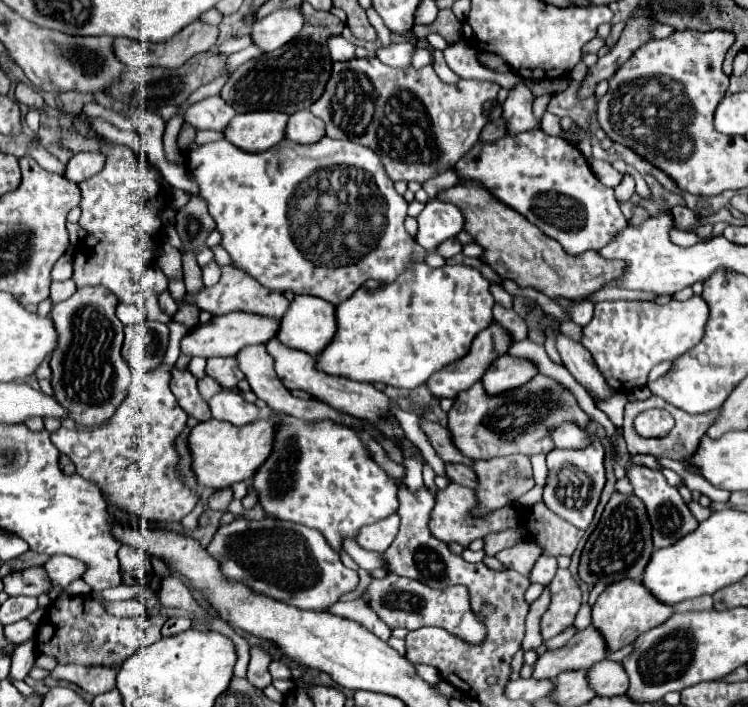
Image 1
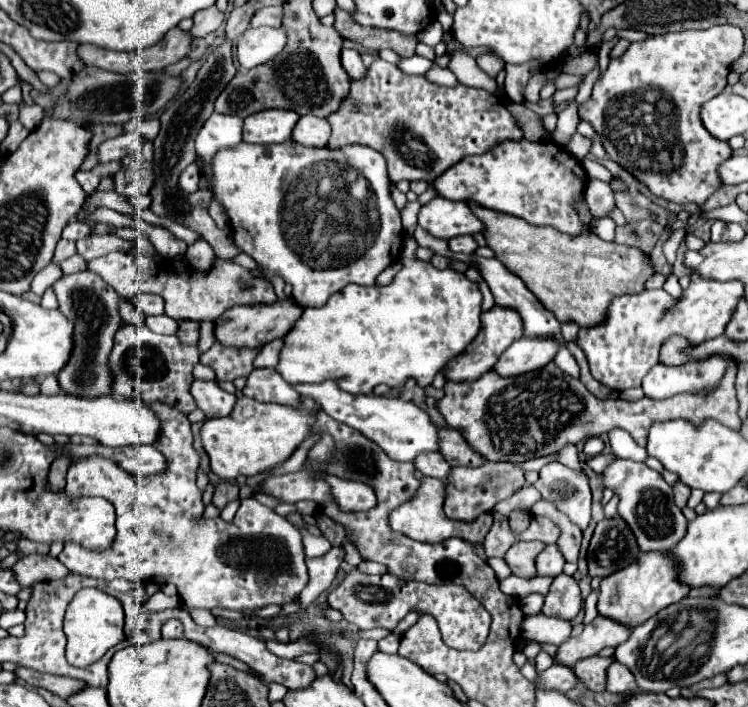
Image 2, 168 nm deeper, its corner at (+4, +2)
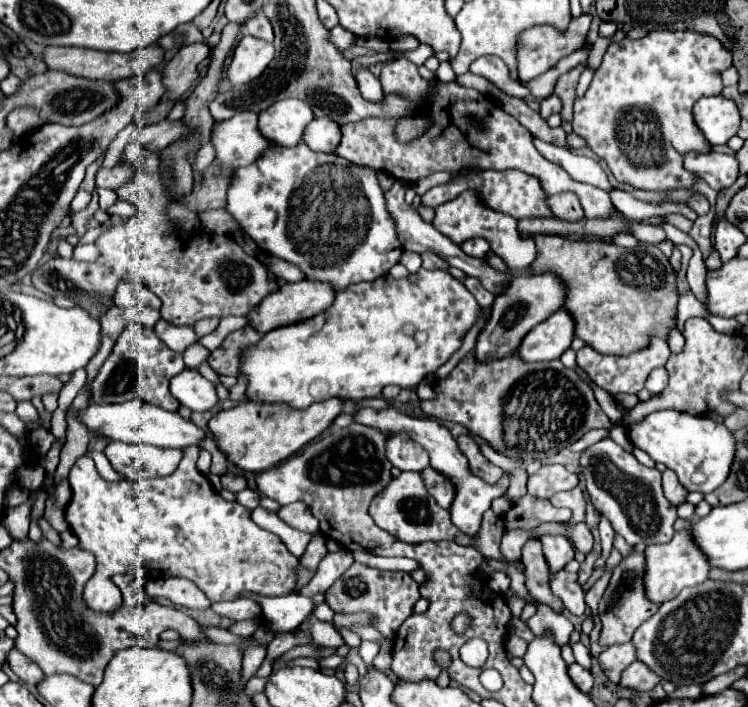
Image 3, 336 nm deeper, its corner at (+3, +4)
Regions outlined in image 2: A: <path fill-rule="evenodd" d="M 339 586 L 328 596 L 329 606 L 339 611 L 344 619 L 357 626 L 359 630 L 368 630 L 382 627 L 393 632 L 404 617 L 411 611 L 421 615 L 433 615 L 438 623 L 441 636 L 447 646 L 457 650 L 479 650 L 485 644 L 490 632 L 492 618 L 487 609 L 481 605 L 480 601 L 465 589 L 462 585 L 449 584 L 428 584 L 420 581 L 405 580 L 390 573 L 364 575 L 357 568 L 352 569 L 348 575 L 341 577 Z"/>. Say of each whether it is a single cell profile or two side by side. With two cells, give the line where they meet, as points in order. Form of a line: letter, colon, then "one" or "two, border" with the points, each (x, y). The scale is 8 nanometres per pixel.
A: one

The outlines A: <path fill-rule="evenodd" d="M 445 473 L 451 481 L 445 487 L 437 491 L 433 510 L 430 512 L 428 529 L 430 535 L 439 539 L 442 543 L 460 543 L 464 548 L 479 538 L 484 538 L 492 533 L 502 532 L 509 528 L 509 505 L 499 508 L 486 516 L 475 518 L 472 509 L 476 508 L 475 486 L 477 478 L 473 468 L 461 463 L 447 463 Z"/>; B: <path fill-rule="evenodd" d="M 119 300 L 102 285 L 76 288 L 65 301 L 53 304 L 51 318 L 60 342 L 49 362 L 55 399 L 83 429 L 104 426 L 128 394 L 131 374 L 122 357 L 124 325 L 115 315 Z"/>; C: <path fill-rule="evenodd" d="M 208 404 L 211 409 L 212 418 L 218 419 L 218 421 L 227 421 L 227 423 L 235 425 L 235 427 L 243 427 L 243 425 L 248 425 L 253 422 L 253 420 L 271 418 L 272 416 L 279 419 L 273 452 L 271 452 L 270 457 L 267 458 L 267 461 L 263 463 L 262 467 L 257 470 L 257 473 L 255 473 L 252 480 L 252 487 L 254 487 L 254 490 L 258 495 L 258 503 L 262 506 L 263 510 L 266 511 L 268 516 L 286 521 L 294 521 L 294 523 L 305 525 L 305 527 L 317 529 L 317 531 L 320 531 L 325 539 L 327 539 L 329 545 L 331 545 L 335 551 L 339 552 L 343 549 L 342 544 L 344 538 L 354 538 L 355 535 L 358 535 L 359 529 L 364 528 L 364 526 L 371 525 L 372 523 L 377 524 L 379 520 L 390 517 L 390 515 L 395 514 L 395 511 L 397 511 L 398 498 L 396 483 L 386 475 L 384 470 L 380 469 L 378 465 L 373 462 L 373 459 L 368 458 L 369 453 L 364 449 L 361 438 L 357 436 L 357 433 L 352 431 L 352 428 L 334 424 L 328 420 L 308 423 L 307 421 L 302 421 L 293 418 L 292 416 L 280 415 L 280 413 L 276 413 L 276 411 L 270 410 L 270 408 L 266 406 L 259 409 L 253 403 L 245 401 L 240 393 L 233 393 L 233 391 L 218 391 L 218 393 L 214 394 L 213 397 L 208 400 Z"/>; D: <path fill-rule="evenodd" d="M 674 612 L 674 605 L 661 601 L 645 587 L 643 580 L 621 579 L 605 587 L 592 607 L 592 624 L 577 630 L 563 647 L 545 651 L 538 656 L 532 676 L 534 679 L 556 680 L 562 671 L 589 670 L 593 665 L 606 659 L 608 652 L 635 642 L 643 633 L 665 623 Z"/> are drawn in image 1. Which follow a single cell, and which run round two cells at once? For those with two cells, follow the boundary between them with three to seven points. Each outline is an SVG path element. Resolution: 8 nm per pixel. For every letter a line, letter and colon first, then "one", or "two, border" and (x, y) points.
A: two, border (450, 482), (457, 482), (474, 490)
B: one
C: one
D: two, border (592, 623), (602, 635), (608, 651)

